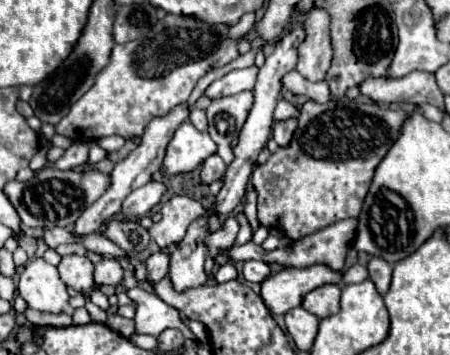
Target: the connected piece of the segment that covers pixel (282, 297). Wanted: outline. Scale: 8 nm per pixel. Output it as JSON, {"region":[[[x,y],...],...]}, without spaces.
{"region":[[[313,265],[309,269],[285,267],[261,283],[261,299],[271,313],[285,315],[285,311],[301,305],[309,291],[325,283],[341,283],[341,271],[333,271],[327,265]]]}

